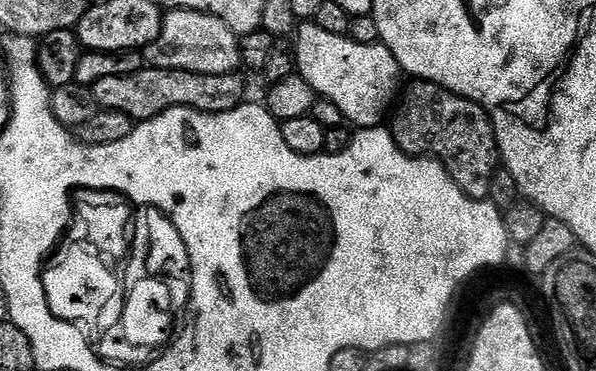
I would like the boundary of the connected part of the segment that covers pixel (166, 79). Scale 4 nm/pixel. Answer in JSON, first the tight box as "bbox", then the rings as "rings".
{"bbox":[92,68,247,122],"rings":[[[143,68],[128,76],[107,76],[104,80],[96,80],[92,89],[94,99],[97,100],[101,109],[122,112],[124,116],[133,118],[138,122],[146,122],[148,119],[160,116],[165,110],[172,108],[188,108],[189,110],[199,110],[205,114],[232,112],[232,108],[243,105],[247,101],[246,82],[240,75],[241,73],[238,72],[232,74],[197,74],[183,70]]]}

